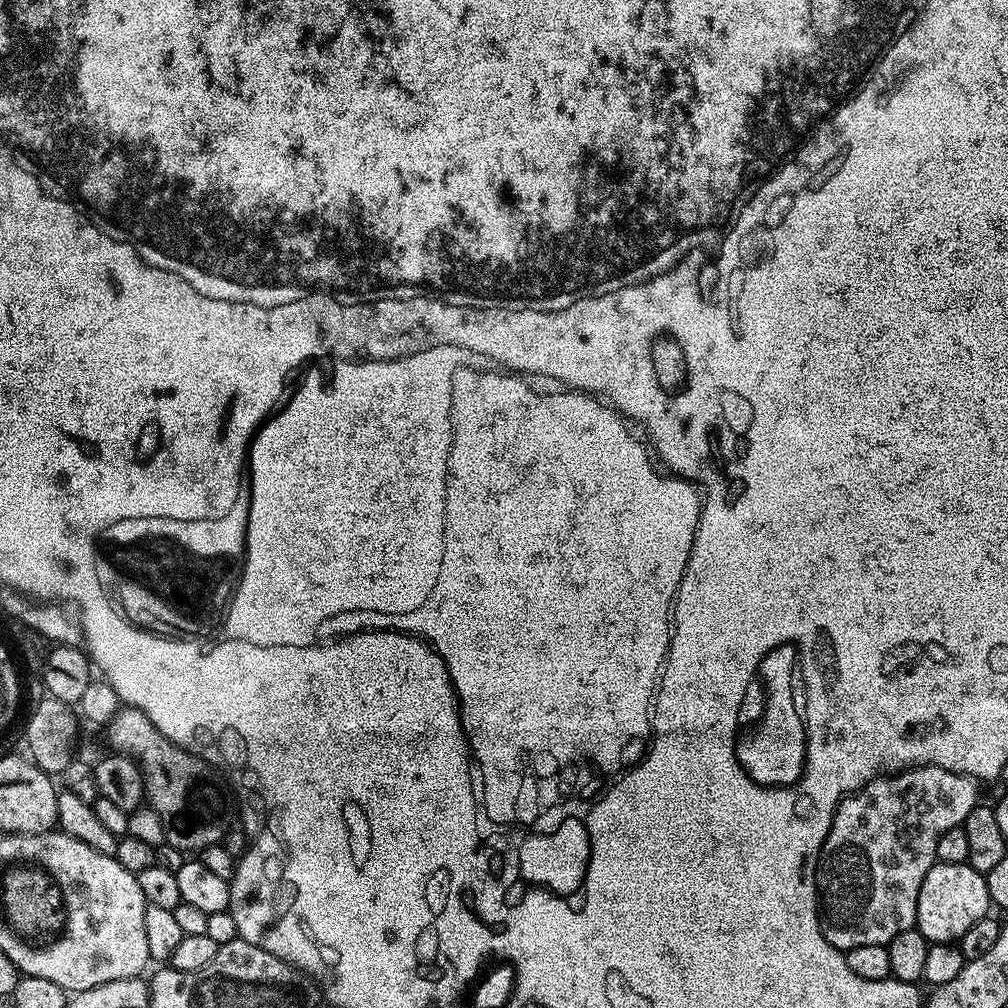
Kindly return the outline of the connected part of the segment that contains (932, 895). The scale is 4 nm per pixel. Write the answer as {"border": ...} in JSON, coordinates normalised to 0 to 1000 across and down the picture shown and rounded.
{"border":[[[929,855],[915,875],[910,895],[908,920],[926,937],[951,934],[962,919],[981,908],[982,892],[977,866],[960,856],[936,857]]]}

